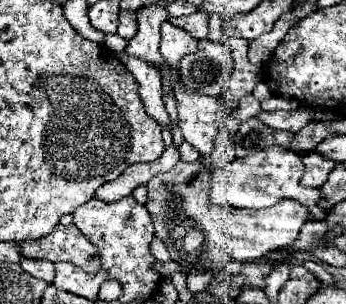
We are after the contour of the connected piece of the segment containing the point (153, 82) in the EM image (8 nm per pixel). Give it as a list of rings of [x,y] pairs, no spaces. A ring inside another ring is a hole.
[[[120,52],[118,58],[134,74],[134,78],[136,78],[136,82],[140,86],[140,92],[142,92],[144,110],[150,116],[154,116],[160,124],[164,124],[164,126],[170,128],[170,118],[168,118],[166,108],[164,108],[164,102],[162,102],[162,82],[160,82],[162,78],[160,78],[160,72],[156,68],[148,66],[144,60],[130,58],[124,52]]]

